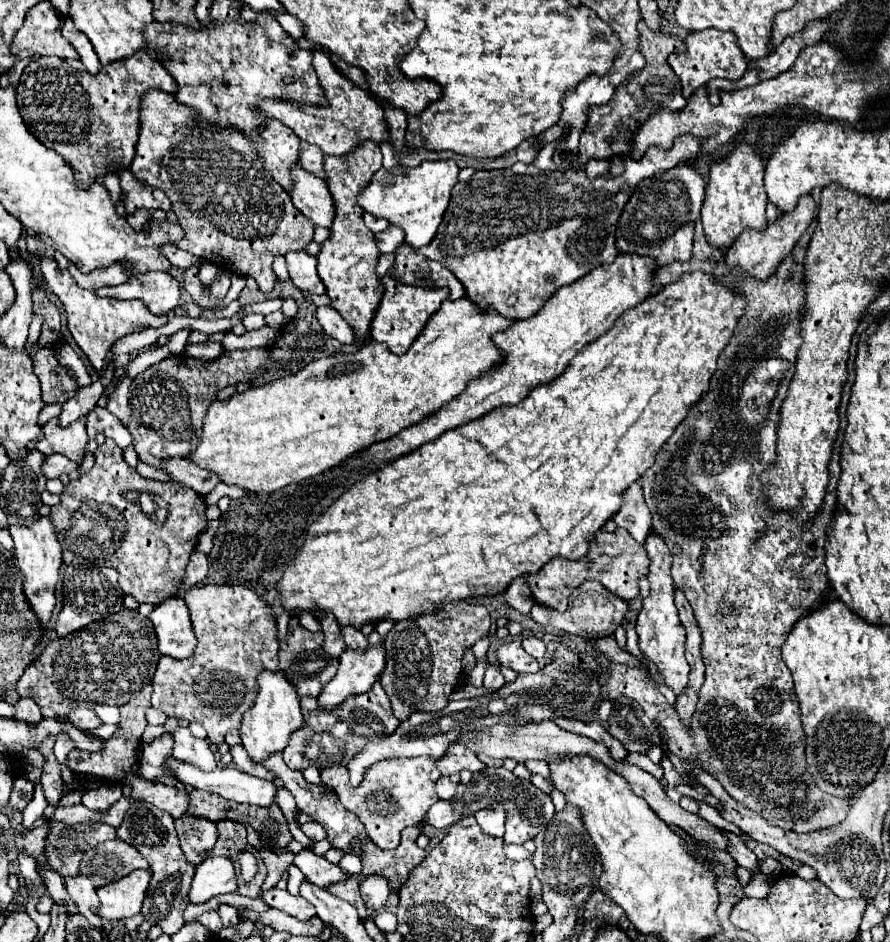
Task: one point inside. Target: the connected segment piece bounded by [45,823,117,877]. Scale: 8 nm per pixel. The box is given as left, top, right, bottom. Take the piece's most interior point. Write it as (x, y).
(65, 845)

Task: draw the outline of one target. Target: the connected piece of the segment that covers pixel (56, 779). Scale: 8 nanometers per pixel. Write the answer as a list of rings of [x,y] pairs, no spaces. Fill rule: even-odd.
[[[49,737],[49,741],[41,743],[41,749],[37,749],[45,761],[43,761],[43,773],[41,773],[41,787],[45,793],[45,799],[51,807],[59,807],[61,797],[65,795],[65,781],[63,781],[63,773],[61,773],[61,765],[53,753],[53,745],[55,745],[55,737]]]

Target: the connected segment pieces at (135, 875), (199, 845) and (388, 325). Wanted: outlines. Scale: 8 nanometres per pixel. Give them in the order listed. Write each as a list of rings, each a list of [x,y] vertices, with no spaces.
[[[139,869],[129,873],[121,881],[99,887],[97,889],[99,907],[95,913],[107,921],[137,915],[141,911],[141,903],[145,899],[149,881],[151,881],[151,873]]]
[[[181,815],[175,819],[177,837],[181,843],[181,849],[191,865],[199,865],[207,859],[207,853],[217,843],[217,823],[209,821],[205,817],[193,817],[193,815]]]
[[[391,275],[383,277],[383,285],[385,285],[385,295],[373,317],[371,337],[379,343],[387,343],[387,347],[395,355],[403,355],[411,347],[411,343],[417,339],[417,335],[421,333],[429,317],[435,313],[435,309],[439,309],[439,305],[449,299],[449,291],[433,289],[433,287],[409,287],[399,283]]]

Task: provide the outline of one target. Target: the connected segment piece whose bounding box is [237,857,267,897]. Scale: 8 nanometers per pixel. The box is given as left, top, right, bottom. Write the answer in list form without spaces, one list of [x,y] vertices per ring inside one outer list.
[[[257,857],[257,863],[259,863],[259,871],[257,871],[257,875],[255,875],[249,883],[243,881],[241,875],[239,875],[239,889],[237,889],[239,895],[245,895],[245,897],[259,897],[261,885],[263,885],[265,875],[267,875],[267,869],[265,869],[265,865],[263,865],[263,861],[261,861],[259,857]]]

